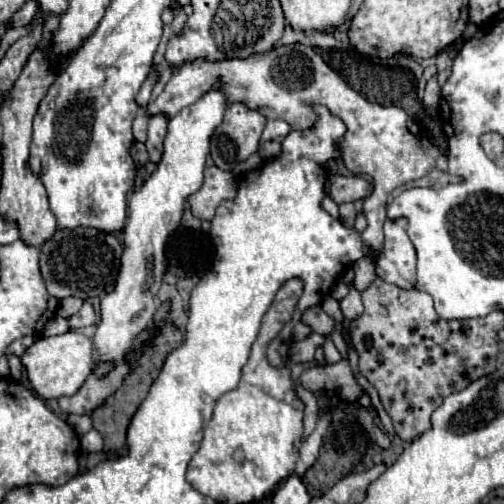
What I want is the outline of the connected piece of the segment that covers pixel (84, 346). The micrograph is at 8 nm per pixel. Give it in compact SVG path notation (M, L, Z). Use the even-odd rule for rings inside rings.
M66 331L56 337L40 337L32 347L24 351L20 359L26 367L34 391L42 399L58 399L62 395L74 395L82 387L86 377L92 373L94 347L86 335L76 331Z

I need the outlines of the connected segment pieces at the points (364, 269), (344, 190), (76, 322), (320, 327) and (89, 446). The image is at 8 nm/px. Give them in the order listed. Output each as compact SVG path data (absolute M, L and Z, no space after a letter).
M360 259L354 263L354 271L356 271L356 279L354 279L354 289L356 291L364 291L376 277L374 273L376 265L374 265L374 259Z
M330 175L326 181L326 193L336 203L354 203L368 193L368 183L356 175Z
M84 303L82 309L68 319L70 329L80 329L80 327L86 327L86 325L94 325L94 321L96 321L96 313L94 313L94 307L90 303Z
M320 305L306 309L302 315L302 323L320 335L330 335L330 331L332 331L332 319L322 311Z
M90 429L86 435L80 437L80 443L82 443L82 449L86 453L96 453L96 451L102 451L102 435L96 431L96 429Z

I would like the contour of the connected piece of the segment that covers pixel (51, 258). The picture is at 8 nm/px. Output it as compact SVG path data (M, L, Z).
M92 227L58 229L56 235L40 247L40 269L50 295L56 299L70 295L88 299L112 291L120 269L120 255L122 245L110 233L102 233Z

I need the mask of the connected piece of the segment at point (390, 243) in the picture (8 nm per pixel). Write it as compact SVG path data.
M406 219L384 223L384 247L380 261L386 261L386 283L394 283L402 289L412 289L416 283L416 251L406 235L406 225Z

